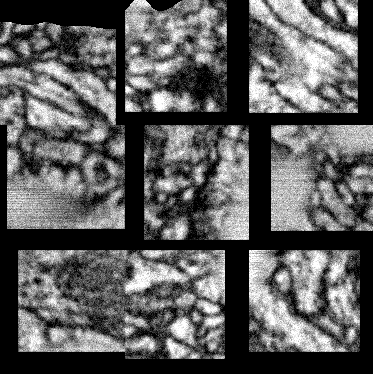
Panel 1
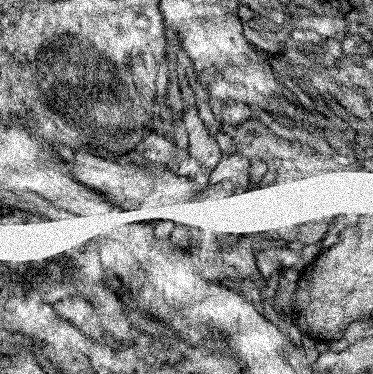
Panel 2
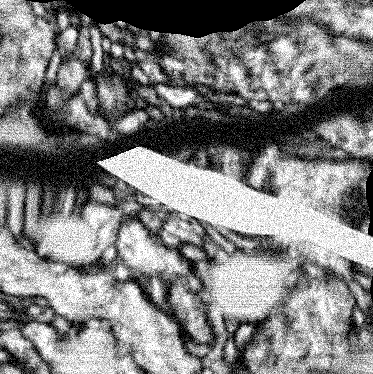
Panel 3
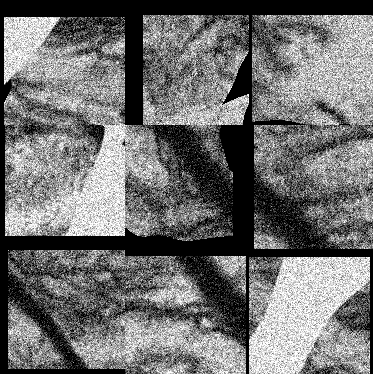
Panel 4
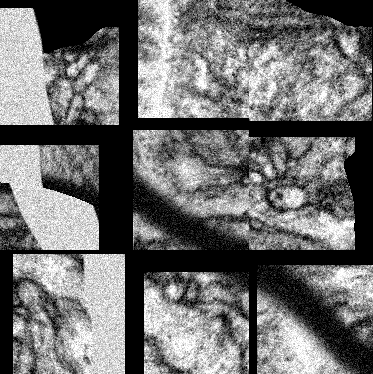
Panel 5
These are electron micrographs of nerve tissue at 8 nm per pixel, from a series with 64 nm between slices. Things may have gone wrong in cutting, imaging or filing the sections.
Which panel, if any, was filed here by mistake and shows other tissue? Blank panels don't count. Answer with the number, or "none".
none

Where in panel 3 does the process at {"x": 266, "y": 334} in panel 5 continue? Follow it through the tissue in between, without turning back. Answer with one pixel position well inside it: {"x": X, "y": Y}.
{"x": 309, "y": 349}

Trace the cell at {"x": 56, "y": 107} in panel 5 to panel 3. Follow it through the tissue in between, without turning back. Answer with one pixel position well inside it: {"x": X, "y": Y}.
{"x": 72, "y": 75}

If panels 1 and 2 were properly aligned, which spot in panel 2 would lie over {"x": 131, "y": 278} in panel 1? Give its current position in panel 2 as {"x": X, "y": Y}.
{"x": 285, "y": 56}

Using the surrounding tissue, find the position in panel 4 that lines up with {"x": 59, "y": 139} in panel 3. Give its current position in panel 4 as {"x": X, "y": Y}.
{"x": 13, "y": 133}

